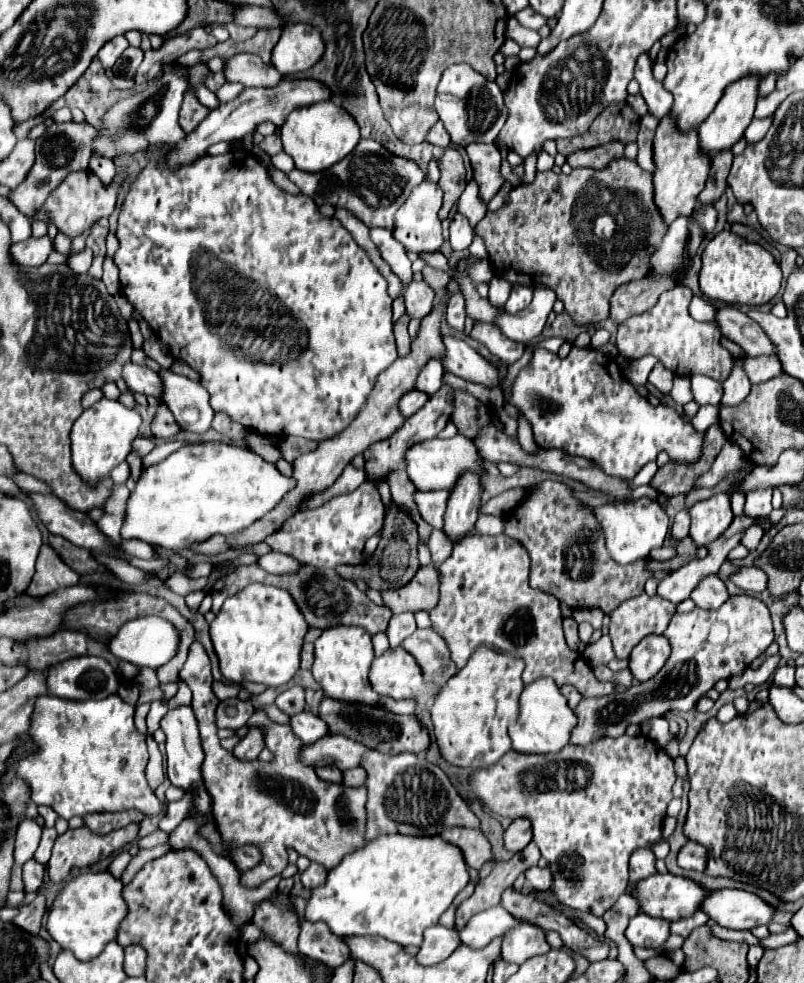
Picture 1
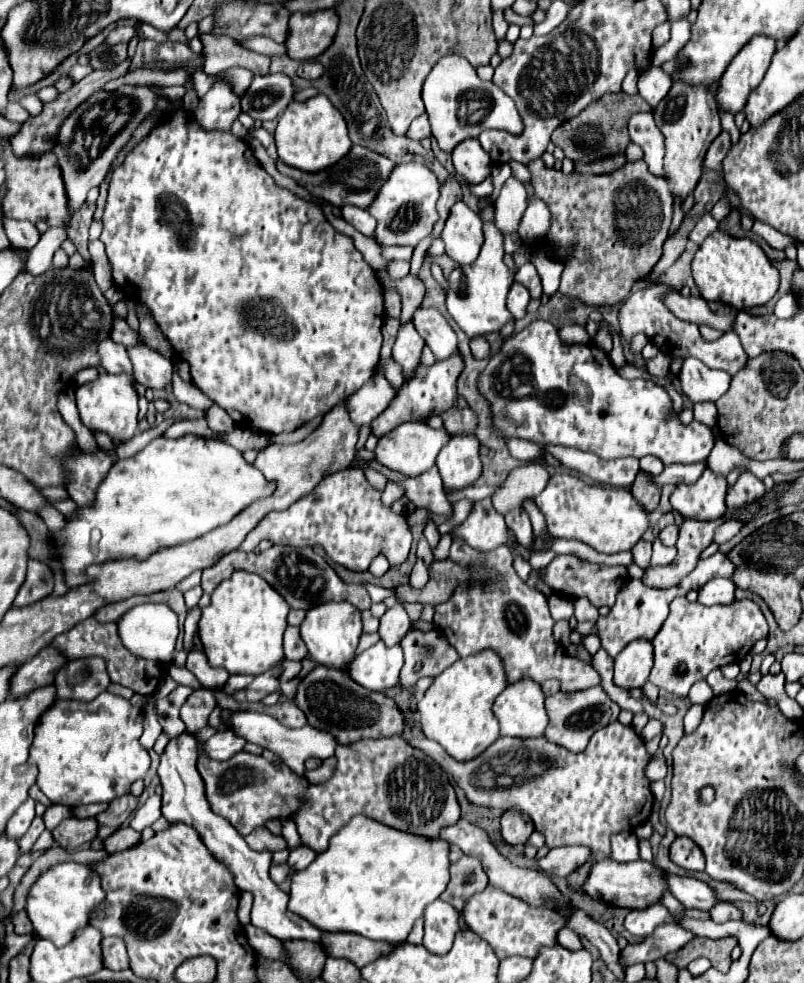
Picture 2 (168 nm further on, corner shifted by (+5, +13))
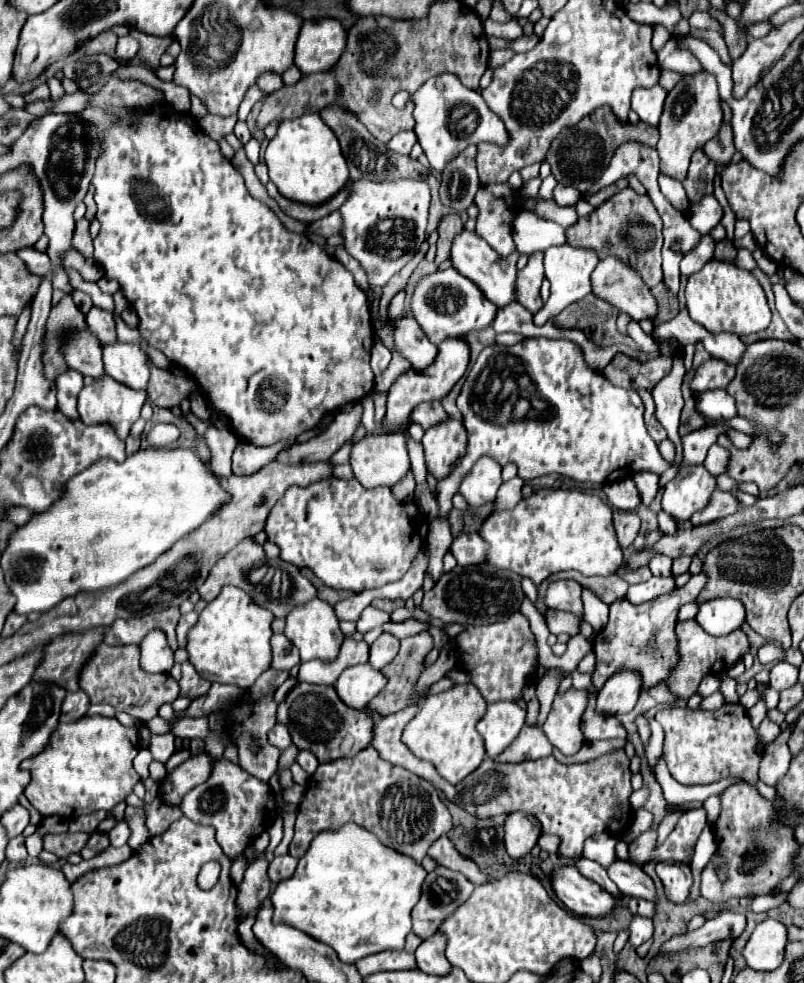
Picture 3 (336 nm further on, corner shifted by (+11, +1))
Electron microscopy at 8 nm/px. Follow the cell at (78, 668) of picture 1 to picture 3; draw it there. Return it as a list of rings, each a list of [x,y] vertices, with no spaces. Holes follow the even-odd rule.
[[[83,689],[67,693],[67,697],[63,701],[63,707],[61,707],[61,721],[71,723],[71,721],[81,719],[87,713],[89,705],[91,705],[91,701],[89,701],[89,697]]]

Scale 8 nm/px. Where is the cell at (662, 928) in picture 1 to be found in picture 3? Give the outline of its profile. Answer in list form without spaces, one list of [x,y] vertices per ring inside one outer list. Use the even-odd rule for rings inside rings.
[[[635,915],[631,919],[631,925],[629,925],[629,943],[633,947],[639,947],[641,943],[645,943],[649,937],[653,935],[653,921],[649,917],[641,917],[641,915]]]

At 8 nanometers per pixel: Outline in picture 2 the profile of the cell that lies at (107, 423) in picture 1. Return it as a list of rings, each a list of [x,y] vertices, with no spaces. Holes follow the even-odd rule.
[[[101,371],[95,381],[77,387],[75,395],[77,395],[77,407],[81,413],[81,421],[89,429],[105,431],[113,439],[131,439],[135,435],[139,395],[135,391],[131,375],[109,375]]]

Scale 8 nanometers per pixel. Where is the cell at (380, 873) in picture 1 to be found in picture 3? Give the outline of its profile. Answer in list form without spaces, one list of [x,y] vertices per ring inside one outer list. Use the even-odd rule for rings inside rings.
[[[347,823],[341,829],[321,831],[307,851],[299,859],[297,871],[287,881],[281,881],[271,893],[273,901],[273,921],[287,923],[321,943],[331,945],[339,959],[345,963],[353,963],[359,957],[367,957],[371,953],[405,947],[405,937],[411,931],[411,909],[421,897],[421,889],[425,883],[427,871],[421,863],[411,857],[385,847],[373,833],[367,829]]]

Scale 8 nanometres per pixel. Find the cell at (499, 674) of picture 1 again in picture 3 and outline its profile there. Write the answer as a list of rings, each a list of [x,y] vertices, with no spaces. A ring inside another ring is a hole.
[[[457,683],[449,691],[425,697],[419,713],[407,723],[403,731],[403,743],[419,759],[431,761],[437,767],[439,775],[455,785],[463,781],[469,773],[473,773],[477,765],[485,759],[483,737],[479,737],[475,729],[477,721],[485,715],[485,711],[487,701],[481,691],[471,683]]]

